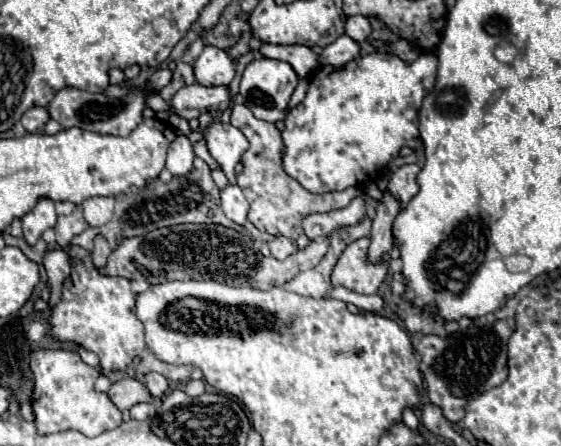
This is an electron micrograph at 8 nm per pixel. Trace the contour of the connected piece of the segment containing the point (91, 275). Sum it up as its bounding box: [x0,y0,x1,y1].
[51,246,145,372]

